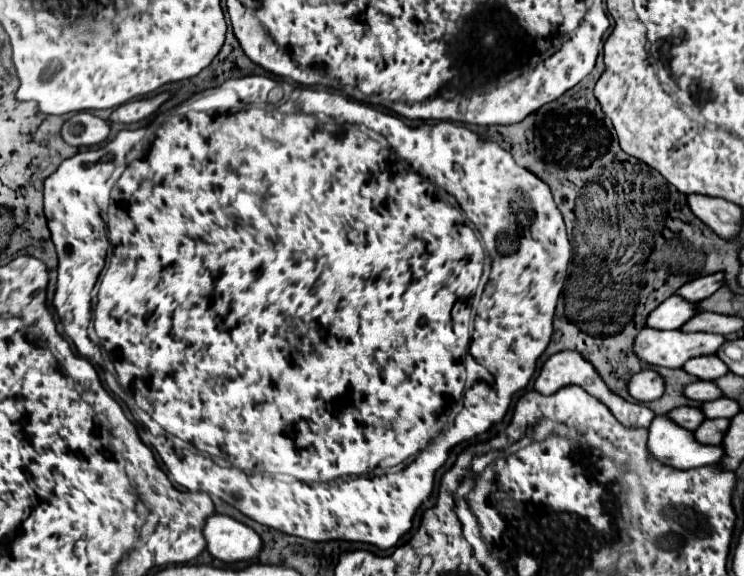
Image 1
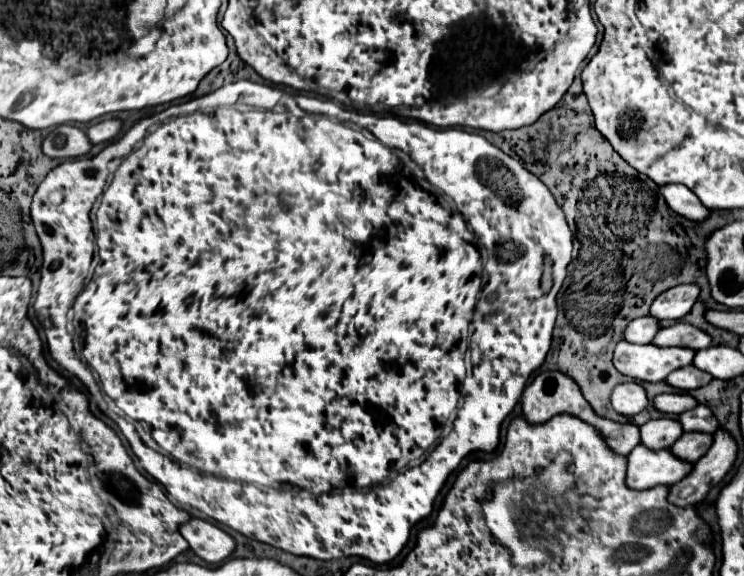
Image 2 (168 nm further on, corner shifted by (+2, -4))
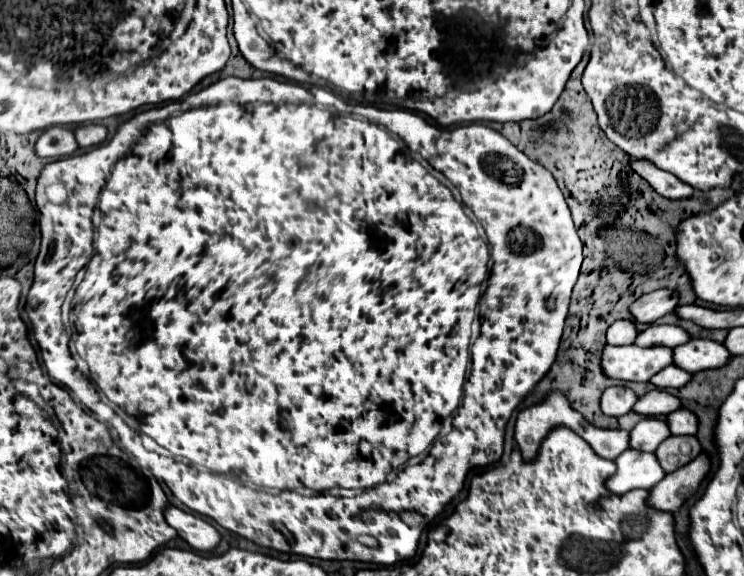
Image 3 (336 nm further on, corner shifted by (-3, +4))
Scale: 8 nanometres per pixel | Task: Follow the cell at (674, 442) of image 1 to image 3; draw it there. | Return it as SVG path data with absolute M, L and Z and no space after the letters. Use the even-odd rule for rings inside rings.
M628 448L624 454L620 454L616 458L616 466L616 474L606 482L608 490L614 494L624 494L636 488L654 488L666 476L656 454L634 448Z

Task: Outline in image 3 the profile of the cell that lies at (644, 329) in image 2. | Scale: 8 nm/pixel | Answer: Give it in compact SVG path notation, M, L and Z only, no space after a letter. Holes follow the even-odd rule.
M618 320L608 328L606 340L612 346L624 346L624 344L634 344L638 336L638 326L634 320Z

